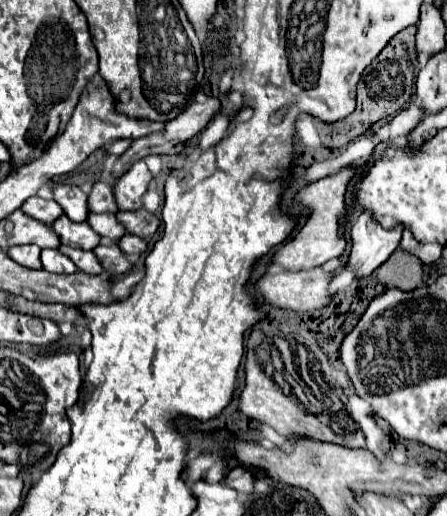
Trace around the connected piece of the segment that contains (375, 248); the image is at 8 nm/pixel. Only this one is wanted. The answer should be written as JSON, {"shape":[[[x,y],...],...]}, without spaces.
{"shape":[[[364,211],[352,227],[352,253],[346,269],[360,265],[358,279],[370,275],[400,245],[402,231],[404,229],[384,229],[378,221],[374,221],[372,213]]]}

